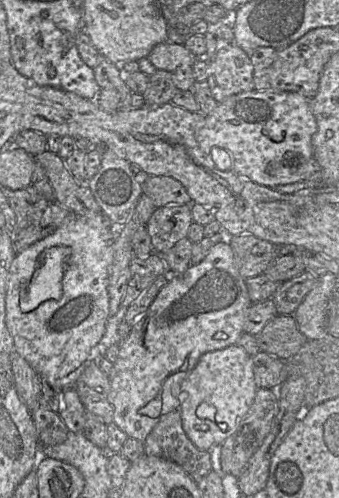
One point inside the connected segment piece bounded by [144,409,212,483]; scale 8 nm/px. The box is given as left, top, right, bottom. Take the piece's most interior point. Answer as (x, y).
(167, 439)

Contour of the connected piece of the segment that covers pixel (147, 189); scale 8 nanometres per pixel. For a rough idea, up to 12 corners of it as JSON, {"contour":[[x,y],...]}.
{"contour":[[149,175],[142,190],[156,208],[193,203],[170,176]]}

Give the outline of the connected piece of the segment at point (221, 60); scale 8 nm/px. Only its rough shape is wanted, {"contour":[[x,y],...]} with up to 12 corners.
{"contour":[[236,43],[208,62],[218,103],[255,89],[251,57]]}

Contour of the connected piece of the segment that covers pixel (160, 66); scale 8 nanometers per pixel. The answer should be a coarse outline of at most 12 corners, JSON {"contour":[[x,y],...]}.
{"contour":[[168,40],[148,55],[157,70],[174,72],[197,57],[184,44]]}

